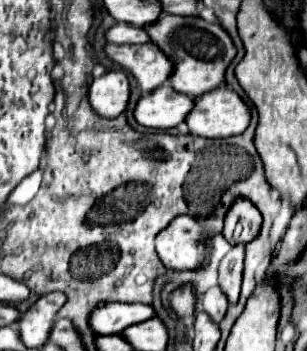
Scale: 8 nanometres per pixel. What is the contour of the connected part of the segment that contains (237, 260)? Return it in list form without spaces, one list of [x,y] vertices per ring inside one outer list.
[[[238,244],[222,258],[222,262],[218,266],[220,288],[228,296],[230,304],[238,302],[240,284],[242,284],[242,270],[244,270],[244,244]]]

